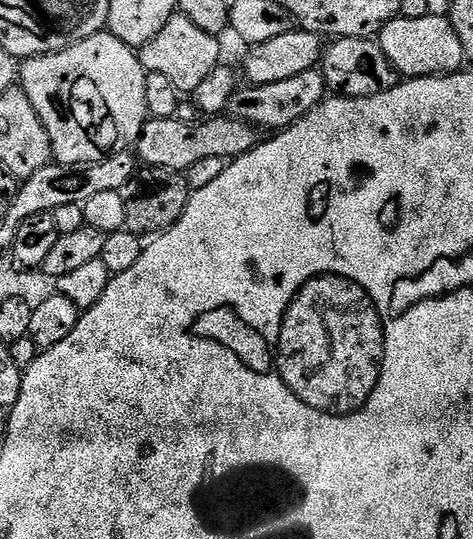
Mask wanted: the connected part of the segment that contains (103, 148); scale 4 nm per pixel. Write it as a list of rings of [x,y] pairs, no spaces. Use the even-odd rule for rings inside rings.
[[[107,30],[96,32],[82,42],[72,44],[69,48],[63,48],[61,52],[51,52],[49,56],[31,56],[29,60],[23,61],[19,65],[18,84],[24,89],[26,96],[30,98],[34,110],[38,110],[38,118],[42,118],[42,126],[46,126],[46,134],[50,134],[50,146],[57,164],[93,164],[94,162],[102,162],[107,156],[127,152],[135,145],[136,139],[142,134],[144,125],[149,119],[148,107],[146,106],[146,73],[139,55],[131,46],[124,45]]]

